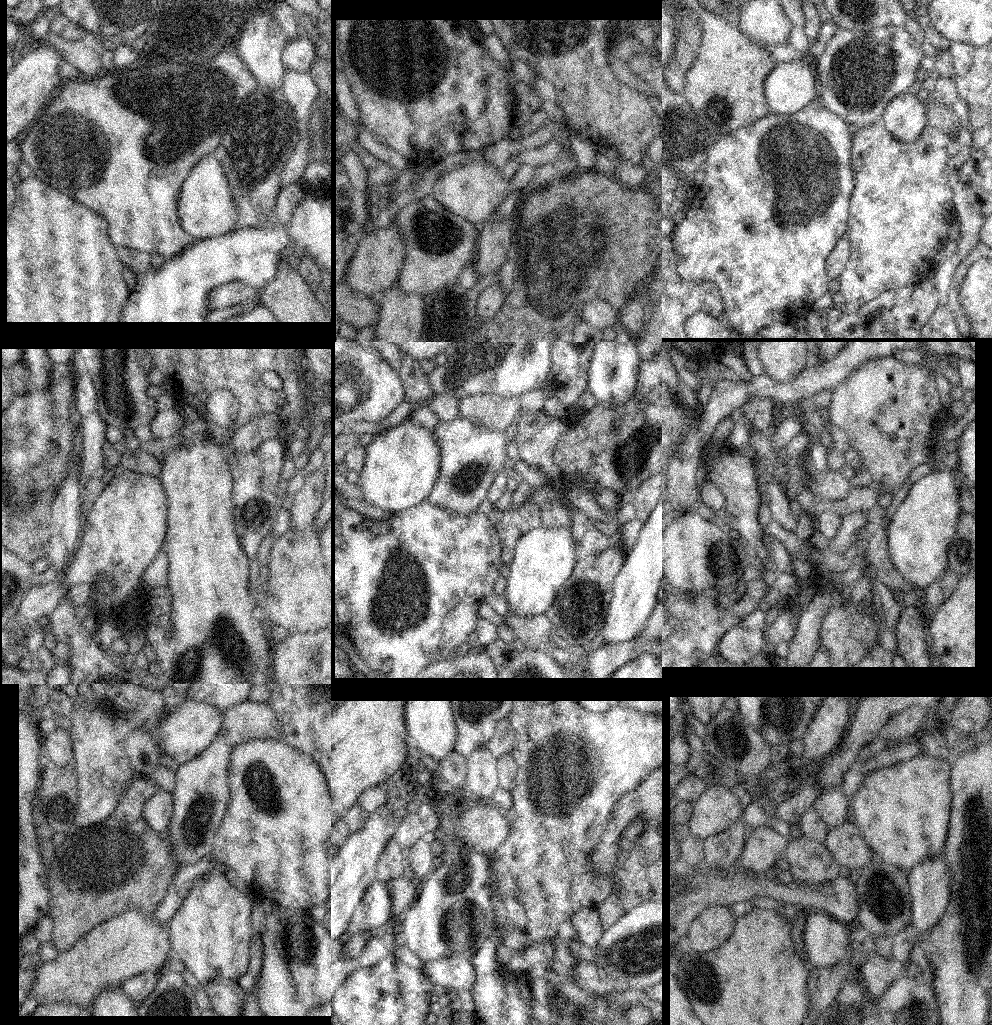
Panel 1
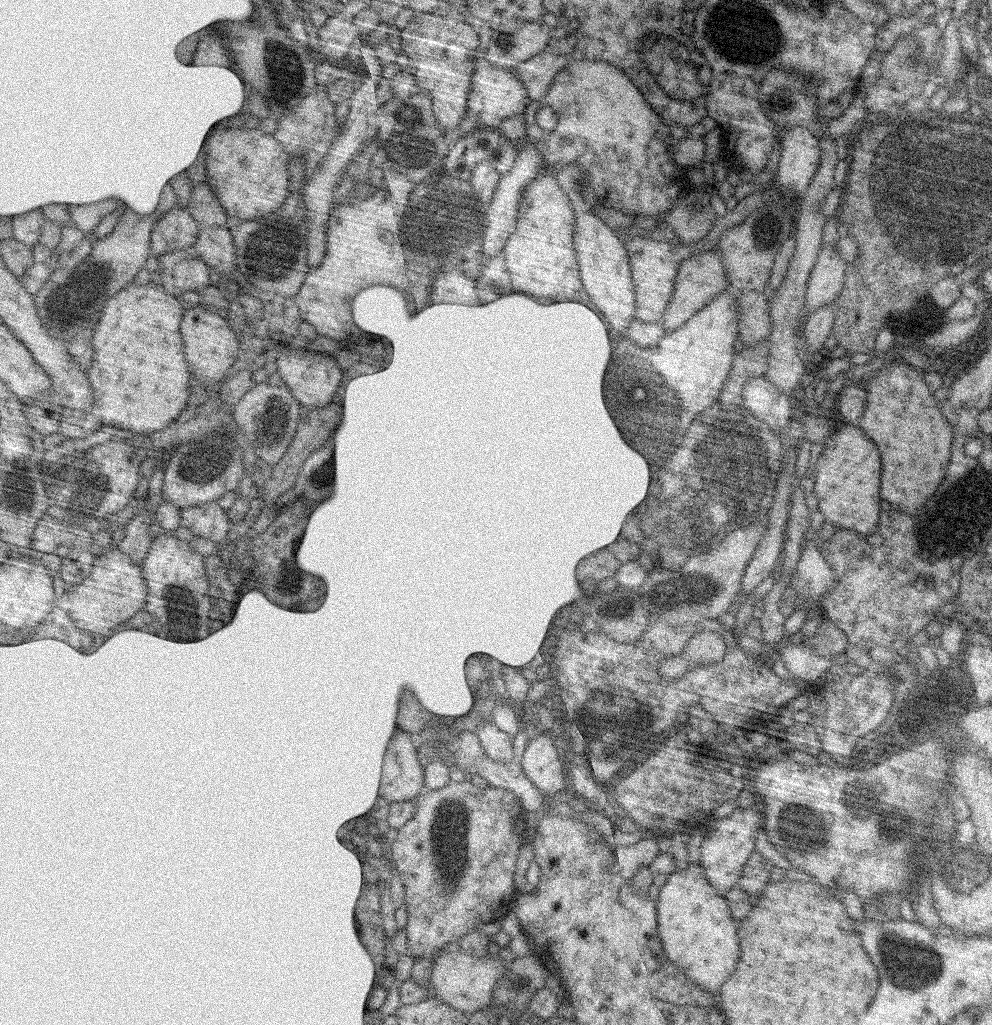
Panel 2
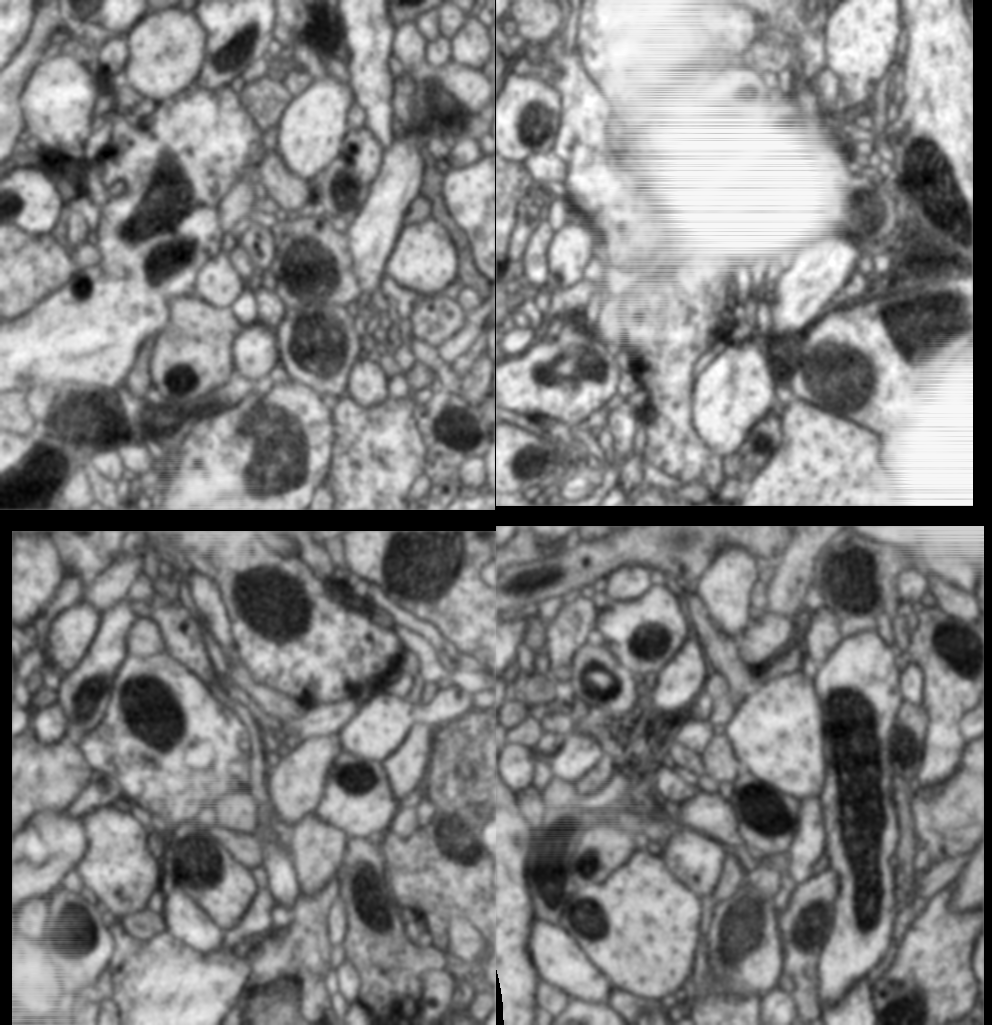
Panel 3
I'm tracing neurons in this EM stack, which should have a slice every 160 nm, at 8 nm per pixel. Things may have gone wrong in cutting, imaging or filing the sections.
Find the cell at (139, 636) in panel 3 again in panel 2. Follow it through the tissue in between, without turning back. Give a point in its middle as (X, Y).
(535, 75)

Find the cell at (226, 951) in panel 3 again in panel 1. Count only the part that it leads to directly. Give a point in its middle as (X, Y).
(573, 765)

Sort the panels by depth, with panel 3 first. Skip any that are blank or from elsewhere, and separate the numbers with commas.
3, 1, 2

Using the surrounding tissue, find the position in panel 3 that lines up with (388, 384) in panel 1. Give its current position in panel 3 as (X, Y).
(620, 1023)

